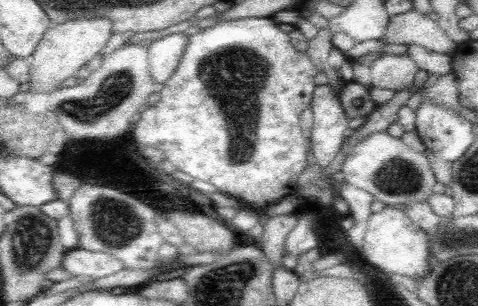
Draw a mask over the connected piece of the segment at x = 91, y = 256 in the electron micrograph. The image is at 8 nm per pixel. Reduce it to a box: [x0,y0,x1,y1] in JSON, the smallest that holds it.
[61,249,122,278]

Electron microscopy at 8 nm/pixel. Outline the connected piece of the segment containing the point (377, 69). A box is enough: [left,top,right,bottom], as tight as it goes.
[370,54,421,95]

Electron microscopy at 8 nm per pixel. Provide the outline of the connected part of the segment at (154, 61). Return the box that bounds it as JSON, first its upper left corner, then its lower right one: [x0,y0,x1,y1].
[148,33,189,85]

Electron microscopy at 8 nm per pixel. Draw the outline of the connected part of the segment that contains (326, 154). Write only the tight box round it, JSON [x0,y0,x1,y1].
[311,84,349,167]

